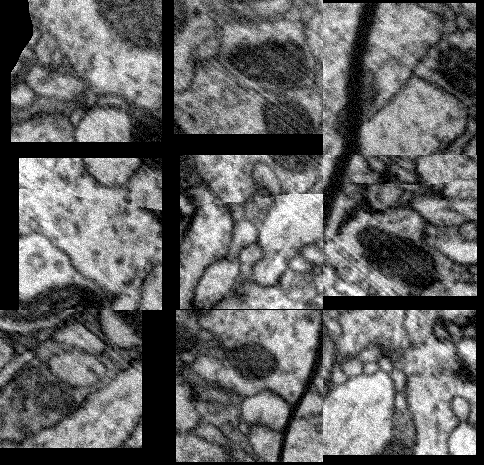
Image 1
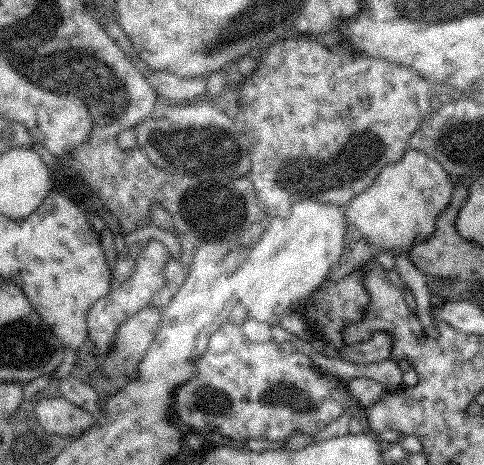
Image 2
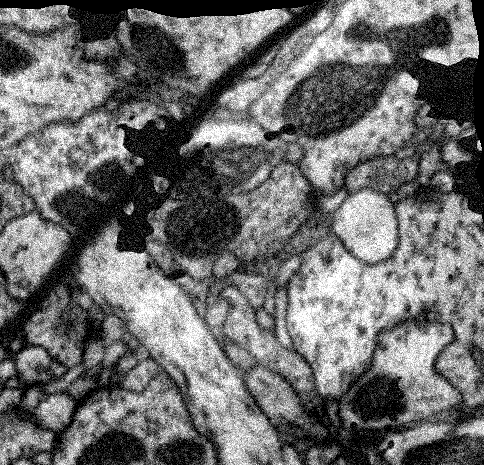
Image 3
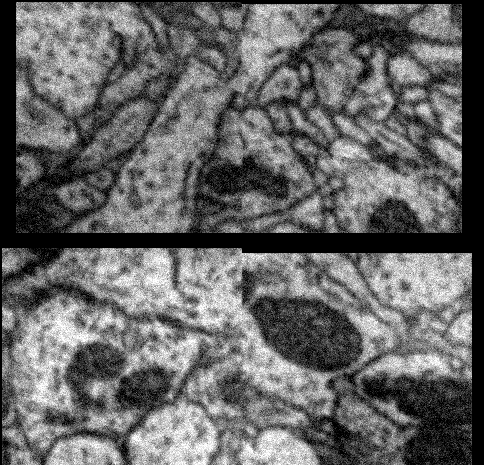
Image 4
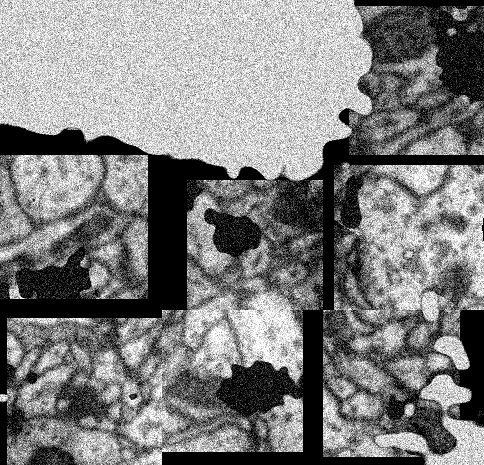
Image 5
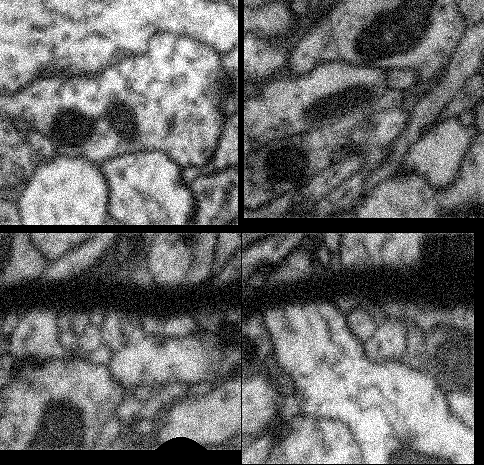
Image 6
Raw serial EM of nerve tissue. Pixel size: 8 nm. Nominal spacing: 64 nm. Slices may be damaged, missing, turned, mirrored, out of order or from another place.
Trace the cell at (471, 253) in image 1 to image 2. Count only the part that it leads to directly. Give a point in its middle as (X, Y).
(465, 317)

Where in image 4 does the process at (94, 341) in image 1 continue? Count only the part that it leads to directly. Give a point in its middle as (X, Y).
(103, 178)

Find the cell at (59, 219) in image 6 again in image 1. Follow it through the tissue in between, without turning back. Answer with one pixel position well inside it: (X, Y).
(406, 138)

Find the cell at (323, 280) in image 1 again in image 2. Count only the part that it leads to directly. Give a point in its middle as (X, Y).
(378, 347)

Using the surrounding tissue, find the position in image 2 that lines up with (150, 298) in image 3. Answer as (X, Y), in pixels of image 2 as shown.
(261, 285)

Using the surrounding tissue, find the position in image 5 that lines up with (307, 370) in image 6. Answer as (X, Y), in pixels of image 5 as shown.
(284, 416)

